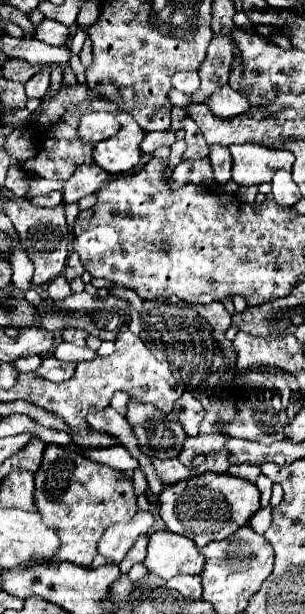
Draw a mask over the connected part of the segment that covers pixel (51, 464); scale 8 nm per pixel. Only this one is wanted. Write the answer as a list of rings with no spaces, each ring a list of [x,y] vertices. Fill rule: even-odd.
[[[47,445],[43,465],[35,471],[35,505],[43,521],[59,533],[61,561],[89,567],[97,555],[97,541],[113,523],[127,523],[137,513],[133,481],[119,469],[91,461],[79,451]]]

